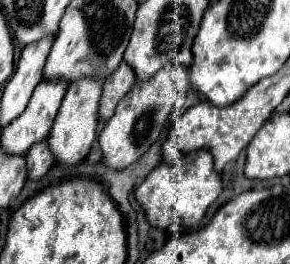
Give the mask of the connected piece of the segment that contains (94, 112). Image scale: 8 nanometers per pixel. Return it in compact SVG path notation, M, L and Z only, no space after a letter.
M77 79L77 83L71 83L67 87L65 99L49 133L49 147L61 165L75 165L87 157L97 137L101 85L103 83L97 83L97 79Z

